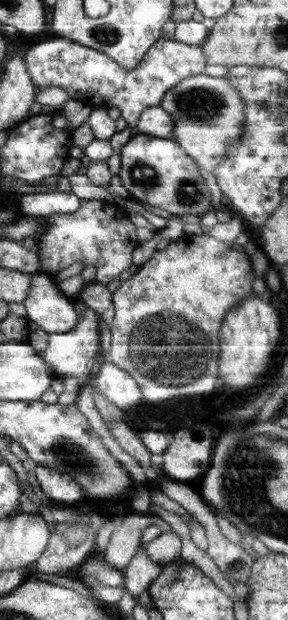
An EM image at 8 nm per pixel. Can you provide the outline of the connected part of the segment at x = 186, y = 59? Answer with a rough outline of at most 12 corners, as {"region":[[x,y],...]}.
{"region":[[50,39],[25,64],[41,91],[118,107],[127,126],[169,89],[202,74],[200,46],[154,43],[134,69],[105,53]]}

